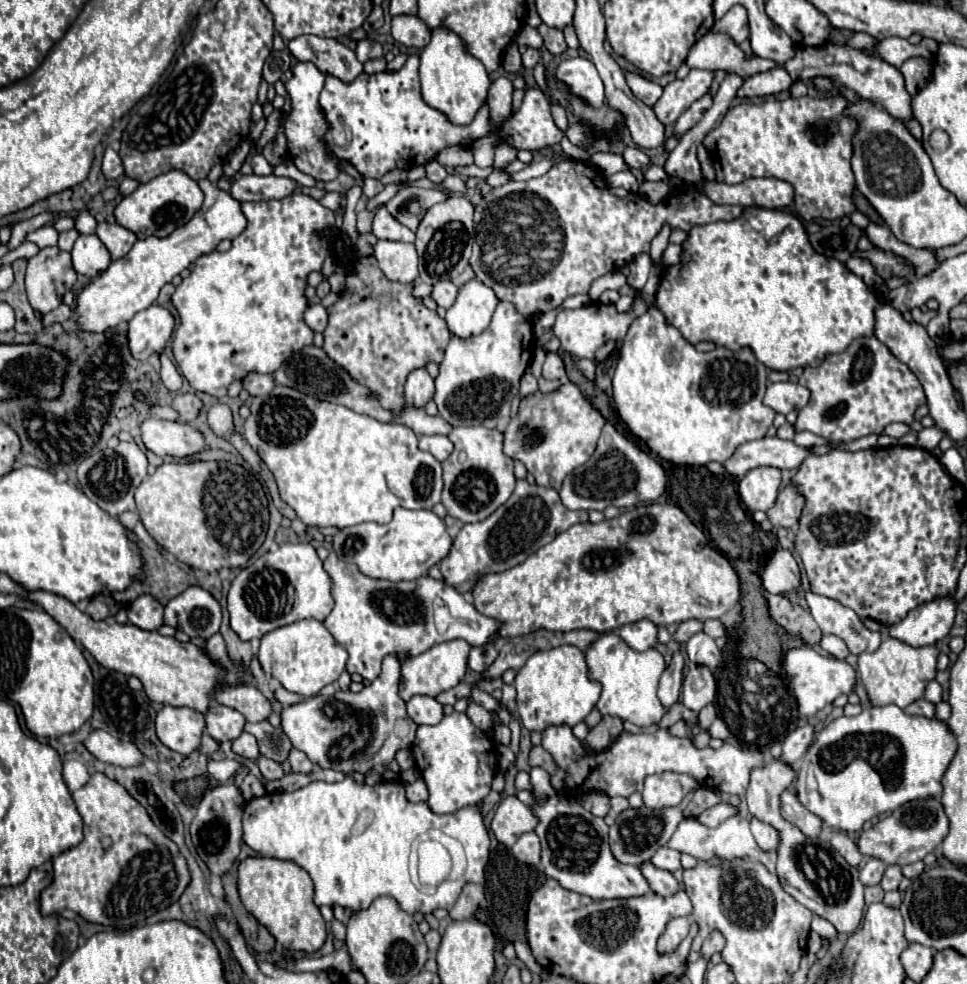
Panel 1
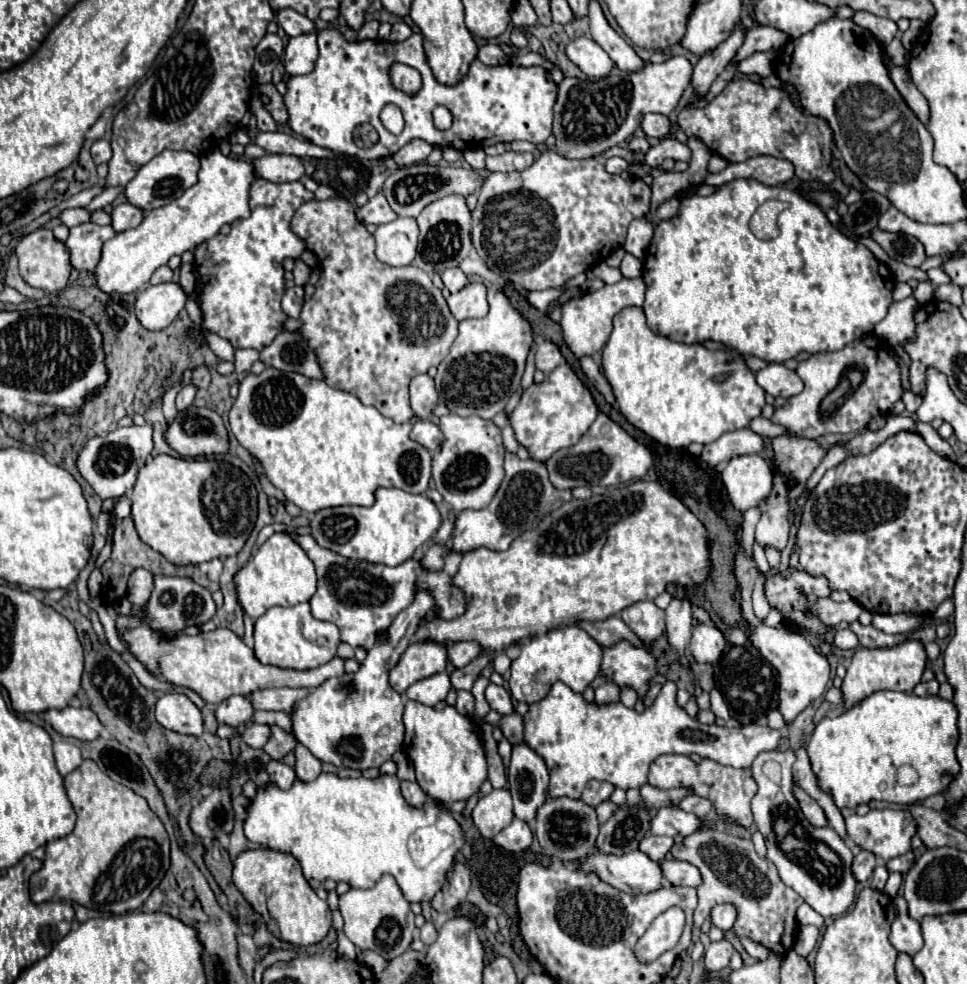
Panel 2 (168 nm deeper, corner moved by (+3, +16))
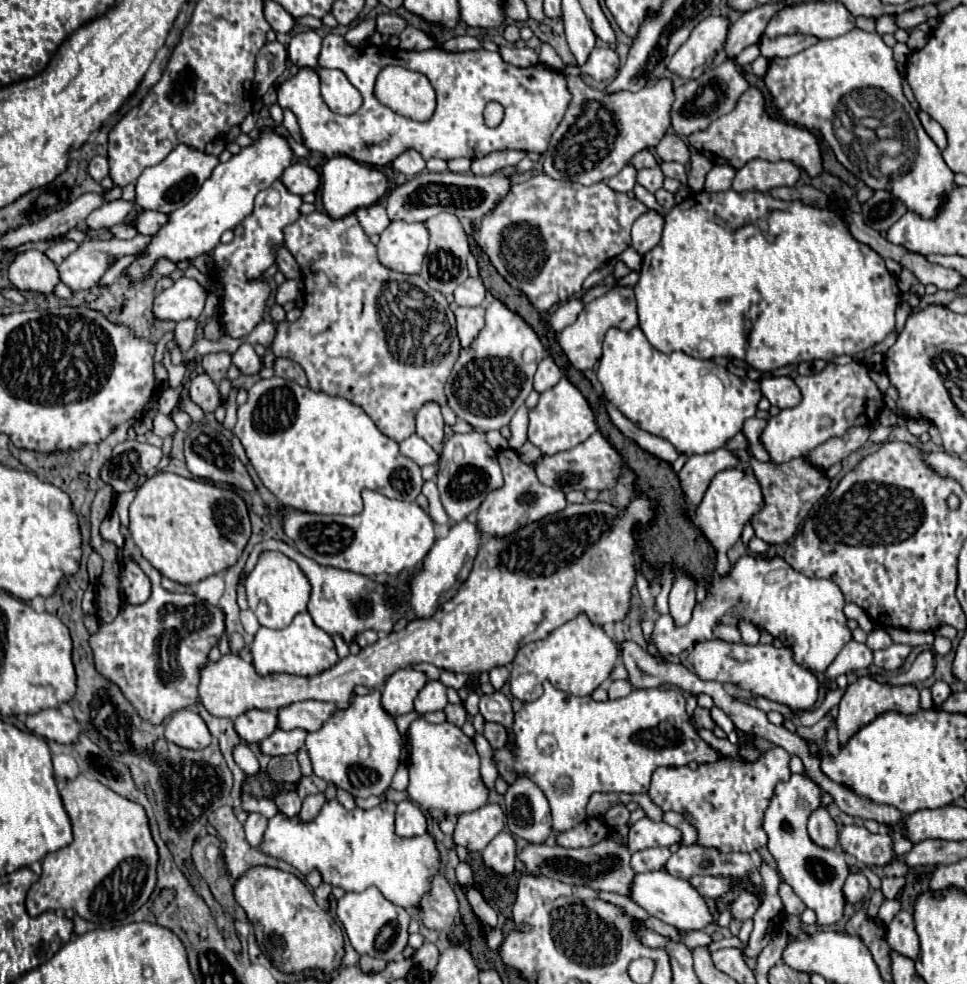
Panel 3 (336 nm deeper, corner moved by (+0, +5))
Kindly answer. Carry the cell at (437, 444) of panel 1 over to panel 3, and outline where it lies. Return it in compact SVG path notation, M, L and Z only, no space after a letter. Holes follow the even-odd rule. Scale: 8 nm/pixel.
M410 435L408 439L400 441L400 453L410 457L412 461L416 461L420 467L438 461L436 451L424 439L420 439L418 435Z

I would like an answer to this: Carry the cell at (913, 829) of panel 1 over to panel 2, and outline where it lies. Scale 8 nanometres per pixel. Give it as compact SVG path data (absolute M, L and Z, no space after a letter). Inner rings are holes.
M869 810L865 816L853 814L845 818L847 834L849 838L859 844L863 850L873 852L875 856L881 856L883 860L891 860L895 856L901 856L911 850L911 838L917 834L917 822L913 820L913 814L909 810Z

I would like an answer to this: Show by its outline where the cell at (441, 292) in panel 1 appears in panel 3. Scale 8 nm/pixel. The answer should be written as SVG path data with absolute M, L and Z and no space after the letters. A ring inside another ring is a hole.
M466 279L454 291L456 305L462 305L462 307L478 307L478 305L482 305L484 303L484 295L486 295L486 289L480 283L480 279Z

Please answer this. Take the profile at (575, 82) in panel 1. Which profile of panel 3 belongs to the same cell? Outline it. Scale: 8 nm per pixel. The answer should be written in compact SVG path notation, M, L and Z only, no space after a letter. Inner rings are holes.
M596 47L590 53L590 59L582 65L584 73L594 77L596 81L610 81L616 75L616 61L618 61L618 53L612 47Z

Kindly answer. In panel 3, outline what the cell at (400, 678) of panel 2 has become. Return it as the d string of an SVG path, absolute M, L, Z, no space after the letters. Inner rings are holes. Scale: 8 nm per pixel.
M412 667L396 671L382 687L380 703L384 711L388 711L388 715L392 717L410 713L414 707L414 697L418 695L418 691L424 687L426 681L428 681L426 675Z

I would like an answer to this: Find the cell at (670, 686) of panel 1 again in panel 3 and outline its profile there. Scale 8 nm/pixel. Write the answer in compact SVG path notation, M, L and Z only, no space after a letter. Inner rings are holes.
M680 573L672 585L672 591L670 591L670 599L668 599L668 605L670 605L670 615L674 617L676 625L684 625L690 621L692 617L692 609L696 605L696 581L688 575L688 573Z

